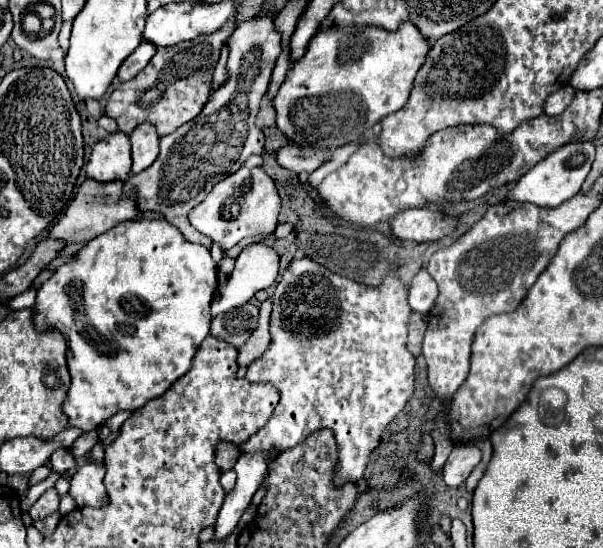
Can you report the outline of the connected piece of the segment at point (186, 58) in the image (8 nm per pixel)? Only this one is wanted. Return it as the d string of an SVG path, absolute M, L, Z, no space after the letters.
M227 23L213 35L197 37L189 43L177 43L173 47L159 47L149 65L133 79L121 83L109 97L105 113L113 117L121 131L131 133L141 123L151 123L159 137L173 133L183 123L195 119L209 99L213 83L213 67L219 59L221 47L233 33L235 25Z

